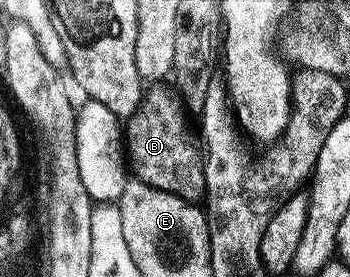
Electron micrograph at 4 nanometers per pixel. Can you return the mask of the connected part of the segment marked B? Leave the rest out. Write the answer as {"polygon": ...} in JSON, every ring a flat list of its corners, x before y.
{"polygon":[[153,85,144,92,134,115,128,116,123,127,124,150,132,174,155,189,175,193,190,201,204,196,203,155,196,139,185,125,186,112,180,98,165,85]]}

